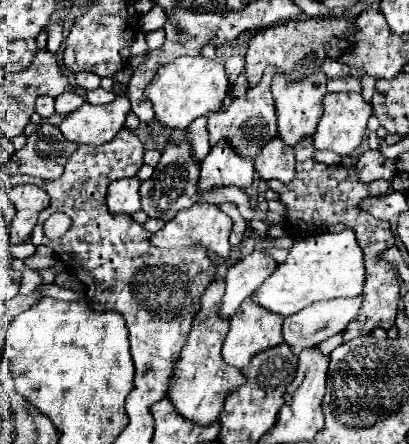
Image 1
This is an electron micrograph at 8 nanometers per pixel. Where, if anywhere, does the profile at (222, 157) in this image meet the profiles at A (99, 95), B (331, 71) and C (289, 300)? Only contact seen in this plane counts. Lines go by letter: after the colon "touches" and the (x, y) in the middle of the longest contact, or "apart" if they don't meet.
A: apart
B: apart
C: apart

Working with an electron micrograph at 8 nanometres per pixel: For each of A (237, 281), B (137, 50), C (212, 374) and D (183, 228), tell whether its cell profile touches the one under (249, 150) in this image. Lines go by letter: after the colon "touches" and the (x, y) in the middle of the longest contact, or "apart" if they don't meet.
A: apart
B: apart
C: apart
D: apart

